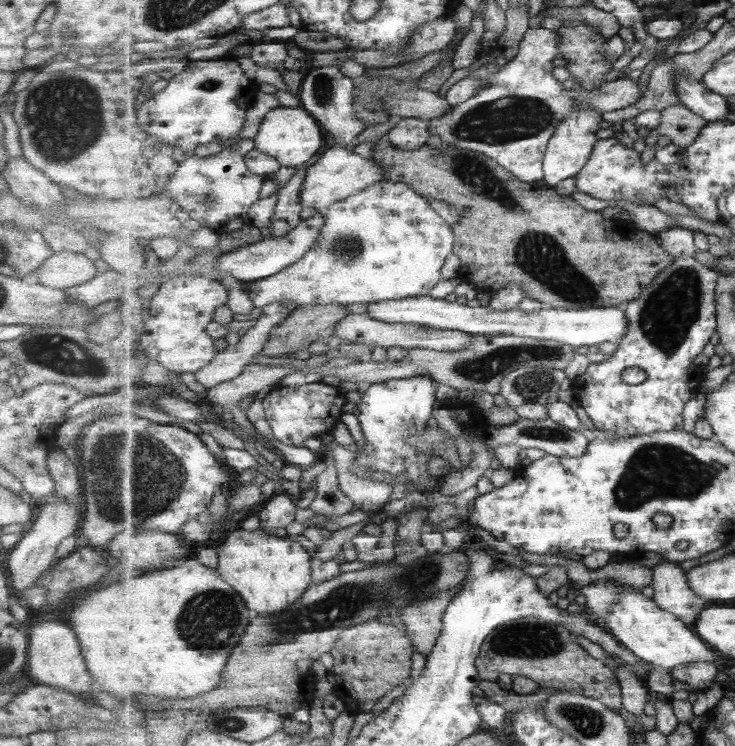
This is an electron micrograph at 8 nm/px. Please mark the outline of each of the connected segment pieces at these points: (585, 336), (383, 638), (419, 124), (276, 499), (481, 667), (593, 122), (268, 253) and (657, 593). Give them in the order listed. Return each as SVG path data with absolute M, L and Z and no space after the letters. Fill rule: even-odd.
M431 296L409 297L392 301L369 303L368 315L383 322L418 324L432 329L460 330L473 335L507 336L517 335L538 339L553 339L567 342L573 346L597 346L603 342L620 342L629 328L626 311L616 307L587 308L583 310L565 310L543 307L540 311L525 313L515 309L501 312L488 306L469 307L459 302L448 302Z
M377 620L345 630L331 652L334 659L331 674L337 685L343 682L349 688L349 696L359 696L359 700L377 700L387 696L393 688L411 678L410 664L415 648L410 635L406 628L400 629Z
M402 118L387 133L393 146L401 150L417 150L429 140L429 121L422 118Z
M277 491L259 512L260 531L274 534L276 528L287 528L296 520L298 509L295 505L294 498Z
M521 618L501 625L486 639L476 667L483 680L496 682L500 674L525 676L541 686L599 699L609 708L624 708L624 695L613 664L593 658L585 648L575 644L572 631L558 622L542 618Z
M580 102L576 104L576 110L557 126L557 130L551 137L544 153L544 185L554 187L555 184L559 184L567 178L573 178L581 170L584 170L592 158L596 142L599 141L595 132L601 128L599 126L601 120L603 120L603 116L600 111L597 111L590 104L580 104Z
M325 211L314 213L308 219L303 219L289 234L285 236L277 236L265 238L257 244L251 244L239 248L228 253L223 253L218 258L218 270L221 276L230 274L237 281L249 282L269 278L274 274L280 273L283 269L288 269L291 265L295 265L307 254L316 242L319 240L321 229L325 226Z
M666 560L653 567L654 575L651 586L654 588L652 599L663 609L680 618L685 624L692 626L698 617L698 610L706 606L706 600L697 596L688 583L688 575L677 562Z

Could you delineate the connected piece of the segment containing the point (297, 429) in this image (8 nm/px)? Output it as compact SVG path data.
M322 382L299 387L279 385L265 398L266 418L271 426L272 441L303 447L303 442L308 438L329 434L334 426L341 422L347 402L345 393L341 392L339 387Z

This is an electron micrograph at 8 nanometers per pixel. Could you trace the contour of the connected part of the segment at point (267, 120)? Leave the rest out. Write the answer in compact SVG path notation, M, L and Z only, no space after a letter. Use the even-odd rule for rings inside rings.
M301 105L298 107L278 106L265 114L258 133L255 135L256 148L273 158L281 166L299 168L313 162L326 148L328 137L320 122Z

